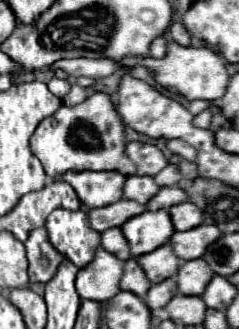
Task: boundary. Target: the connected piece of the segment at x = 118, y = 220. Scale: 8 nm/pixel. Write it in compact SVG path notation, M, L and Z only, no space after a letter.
M118 200L110 206L102 206L102 208L92 208L88 210L88 218L90 218L90 226L96 230L96 232L104 232L108 228L114 228L114 226L122 226L126 220L142 214L146 208L134 200Z

